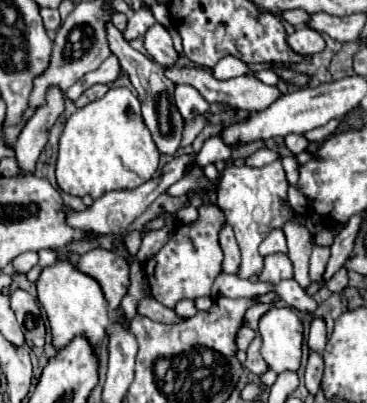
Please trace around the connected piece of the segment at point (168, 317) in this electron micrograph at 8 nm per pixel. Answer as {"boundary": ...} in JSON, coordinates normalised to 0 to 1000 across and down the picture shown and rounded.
{"boundary":[[[414,737],[381,742],[371,767],[376,767],[376,782],[403,787],[403,792],[414,792],[414,797],[436,797],[436,801],[485,801],[485,797],[496,797],[496,792],[474,777],[474,767],[458,767],[458,762],[447,762],[447,757],[436,757],[436,752],[431,752],[425,742],[414,742]]]}

